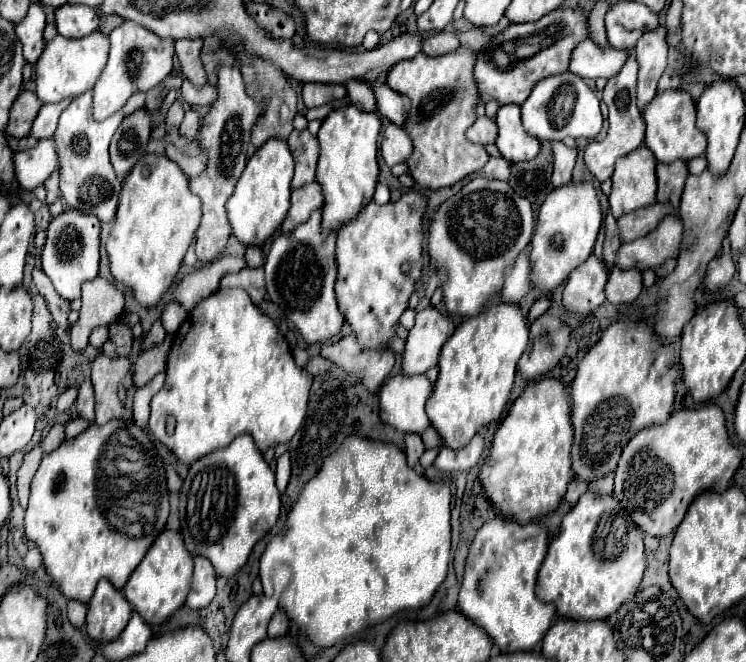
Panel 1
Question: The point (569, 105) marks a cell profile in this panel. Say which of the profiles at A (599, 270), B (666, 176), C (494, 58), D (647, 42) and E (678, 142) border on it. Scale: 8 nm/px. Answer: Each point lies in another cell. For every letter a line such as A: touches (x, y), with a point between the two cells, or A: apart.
A: apart
B: apart
C: touches (539, 81)
D: apart
E: apart

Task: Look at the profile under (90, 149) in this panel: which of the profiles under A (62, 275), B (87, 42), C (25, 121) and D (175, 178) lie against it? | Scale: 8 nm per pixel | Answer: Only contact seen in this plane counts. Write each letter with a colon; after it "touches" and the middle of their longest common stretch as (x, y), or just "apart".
A: touches (85, 213)
B: touches (82, 93)
C: apart
D: touches (118, 203)

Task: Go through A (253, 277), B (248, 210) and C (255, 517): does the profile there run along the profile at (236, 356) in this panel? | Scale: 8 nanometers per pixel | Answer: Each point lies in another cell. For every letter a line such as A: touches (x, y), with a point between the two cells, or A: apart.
A: touches (242, 289)
B: apart
C: touches (228, 445)

